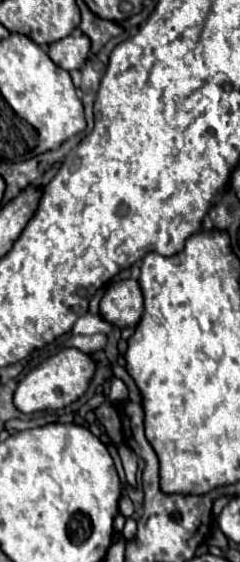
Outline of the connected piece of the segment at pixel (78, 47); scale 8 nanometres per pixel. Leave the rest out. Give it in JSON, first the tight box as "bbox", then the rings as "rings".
{"bbox":[48,32,90,72],"rings":[[[74,32],[58,42],[52,42],[48,50],[52,62],[68,72],[80,68],[86,62],[88,54],[90,54],[90,38],[84,36],[82,32]]]}

